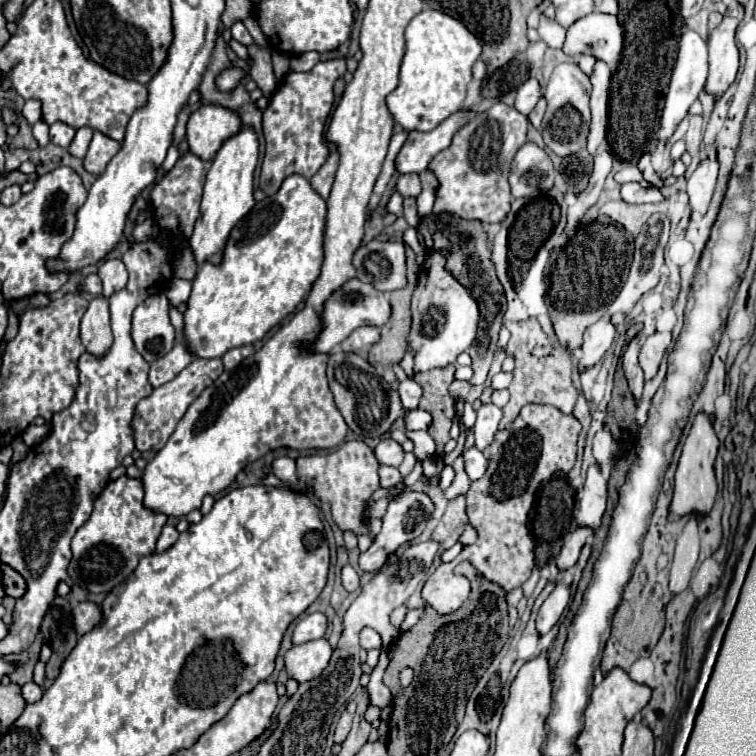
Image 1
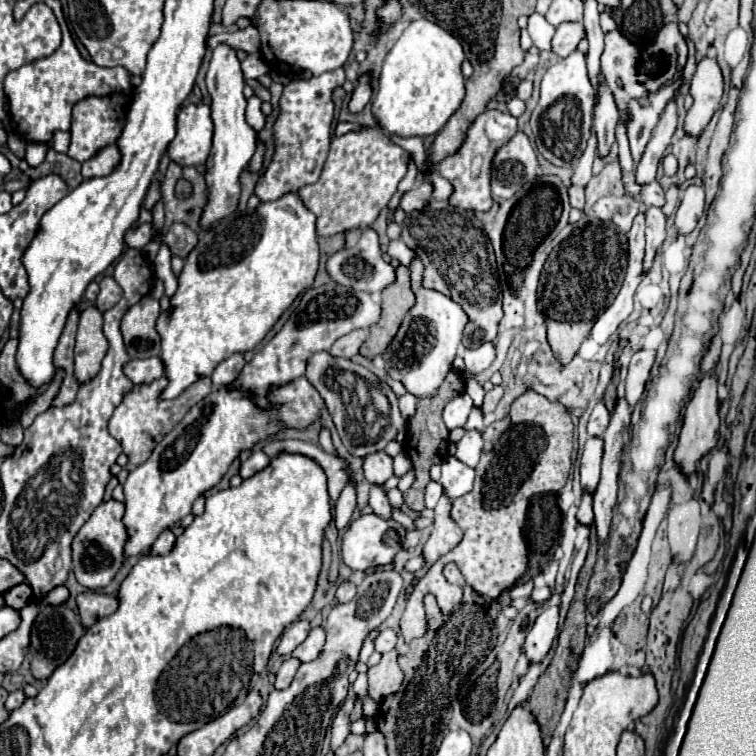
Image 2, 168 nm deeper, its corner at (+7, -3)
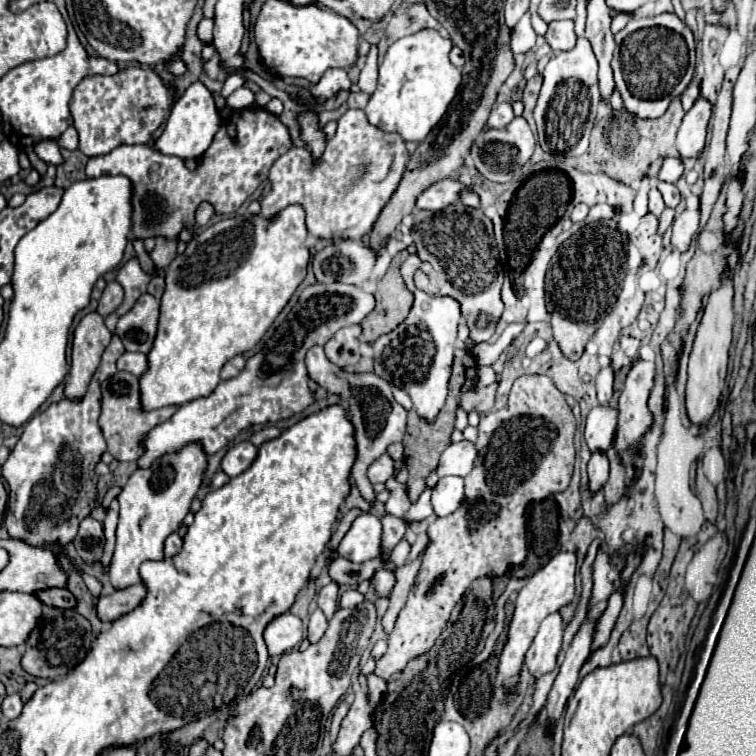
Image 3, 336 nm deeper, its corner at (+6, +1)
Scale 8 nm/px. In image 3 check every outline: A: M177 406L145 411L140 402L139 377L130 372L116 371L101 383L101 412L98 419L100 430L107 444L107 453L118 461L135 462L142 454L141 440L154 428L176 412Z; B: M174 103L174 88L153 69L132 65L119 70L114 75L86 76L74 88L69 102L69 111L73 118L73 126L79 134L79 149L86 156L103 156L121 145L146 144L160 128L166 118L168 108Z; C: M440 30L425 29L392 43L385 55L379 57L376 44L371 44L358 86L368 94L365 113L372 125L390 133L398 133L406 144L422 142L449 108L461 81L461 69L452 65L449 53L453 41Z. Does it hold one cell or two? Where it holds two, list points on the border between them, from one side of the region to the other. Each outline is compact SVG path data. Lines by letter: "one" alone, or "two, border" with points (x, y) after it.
A: one
B: one
C: two, border (380, 58), (378, 61), (376, 87), (370, 96)

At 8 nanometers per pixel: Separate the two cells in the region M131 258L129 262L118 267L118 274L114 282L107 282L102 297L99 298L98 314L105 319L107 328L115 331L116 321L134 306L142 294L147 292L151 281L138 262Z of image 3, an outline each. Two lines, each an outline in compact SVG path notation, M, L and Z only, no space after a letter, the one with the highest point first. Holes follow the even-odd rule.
M131 258L129 262L118 267L118 274L115 281L118 281L124 290L124 298L119 308L114 313L105 318L107 328L115 331L116 321L134 306L134 303L142 294L147 292L147 286L151 281L151 275L148 275L138 262L139 260Z
M118 281L107 282L102 297L99 298L99 304L97 308L98 314L104 319L115 312L122 304L124 298L124 290Z

